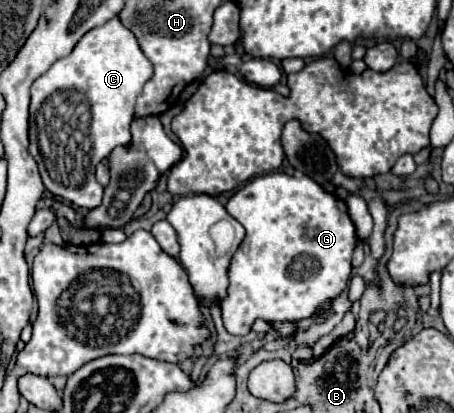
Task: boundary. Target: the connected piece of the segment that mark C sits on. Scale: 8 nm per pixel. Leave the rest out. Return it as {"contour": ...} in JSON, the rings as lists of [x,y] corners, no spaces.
{"contour":[[[113,16],[107,24],[89,30],[69,56],[57,60],[35,80],[29,110],[29,152],[37,160],[49,192],[77,208],[93,210],[101,204],[103,186],[95,180],[95,166],[115,146],[129,144],[135,98],[147,78],[151,78],[151,62],[143,56],[135,34],[121,24],[119,16]]]}

